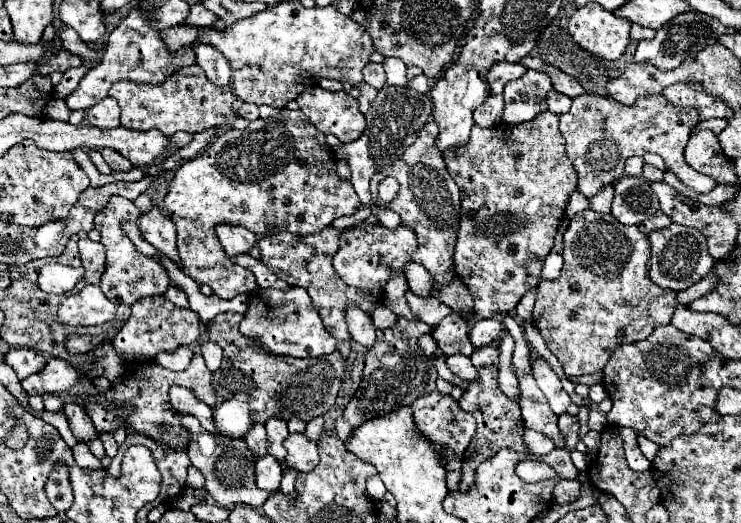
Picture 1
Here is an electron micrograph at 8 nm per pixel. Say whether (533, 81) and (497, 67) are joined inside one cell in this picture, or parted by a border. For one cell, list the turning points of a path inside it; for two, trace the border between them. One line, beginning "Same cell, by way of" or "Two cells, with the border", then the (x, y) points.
Two cells, with the border (503, 95), (506, 84), (523, 76), (527, 69)

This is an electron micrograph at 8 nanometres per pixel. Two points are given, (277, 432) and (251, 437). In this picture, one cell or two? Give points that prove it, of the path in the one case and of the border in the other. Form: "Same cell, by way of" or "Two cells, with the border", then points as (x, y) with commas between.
Two cells, with the border (265, 425), (268, 441), (268, 455)

